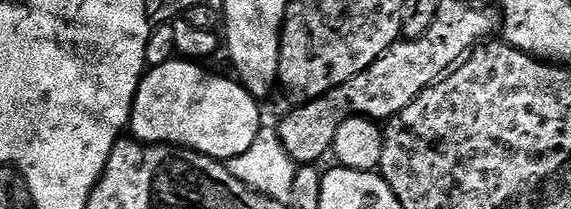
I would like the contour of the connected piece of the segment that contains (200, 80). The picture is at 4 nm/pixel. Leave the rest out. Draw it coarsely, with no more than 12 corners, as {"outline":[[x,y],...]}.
{"outline":[[175,57],[142,76],[129,134],[219,161],[264,126],[237,78]]}

